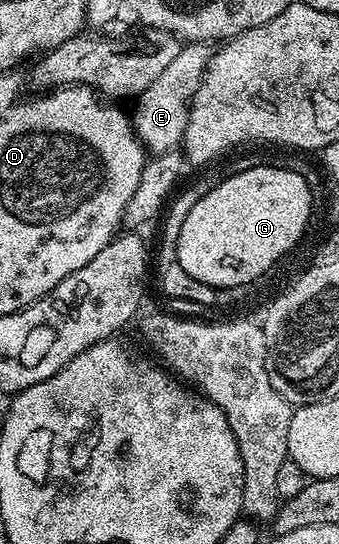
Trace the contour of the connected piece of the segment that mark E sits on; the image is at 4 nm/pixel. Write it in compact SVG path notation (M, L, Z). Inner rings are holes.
M187 42L176 57L144 92L139 94L133 103L132 121L134 133L142 141L143 147L151 155L166 154L183 145L190 119L190 106L198 91L198 86L206 76L206 68L210 64L212 50L205 42Z

